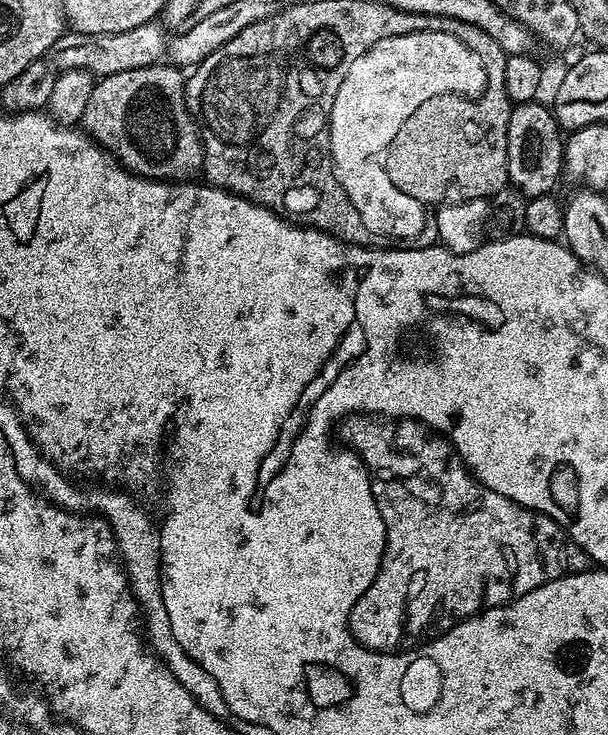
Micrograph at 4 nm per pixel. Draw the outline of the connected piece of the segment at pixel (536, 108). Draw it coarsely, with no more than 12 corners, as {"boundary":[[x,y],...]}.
{"boundary":[[553,109],[508,112],[508,179],[525,198],[562,176]]}

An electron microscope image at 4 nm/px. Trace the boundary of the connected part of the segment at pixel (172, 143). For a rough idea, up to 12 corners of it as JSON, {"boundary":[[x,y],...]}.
{"boundary":[[171,62],[99,77],[83,131],[121,168],[195,181],[204,144]]}

